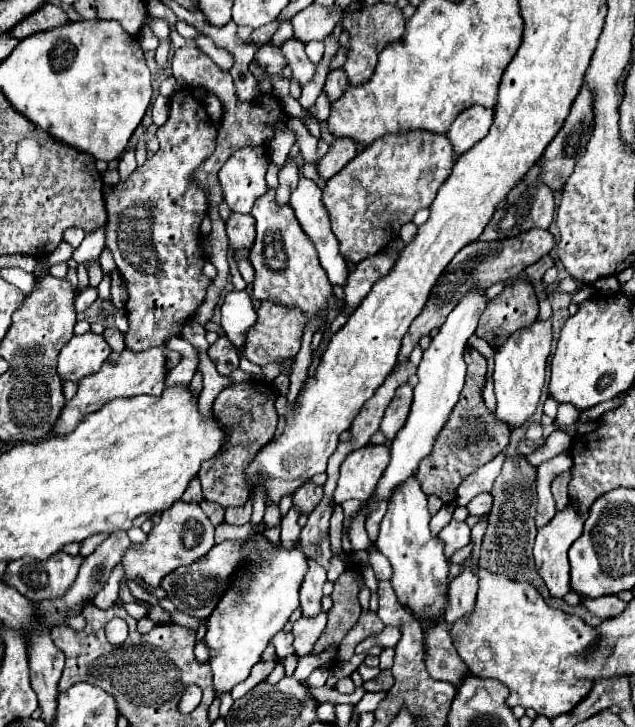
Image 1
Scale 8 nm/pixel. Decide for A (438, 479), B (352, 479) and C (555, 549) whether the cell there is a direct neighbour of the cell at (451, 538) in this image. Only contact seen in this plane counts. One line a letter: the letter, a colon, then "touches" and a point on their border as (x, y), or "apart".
A: apart
B: apart
C: apart

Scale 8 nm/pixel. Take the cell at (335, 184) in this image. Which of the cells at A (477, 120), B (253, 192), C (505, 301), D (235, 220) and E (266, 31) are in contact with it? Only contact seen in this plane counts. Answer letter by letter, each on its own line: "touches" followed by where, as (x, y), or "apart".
A: touches (451, 144)
B: apart
C: apart
D: apart
E: apart

